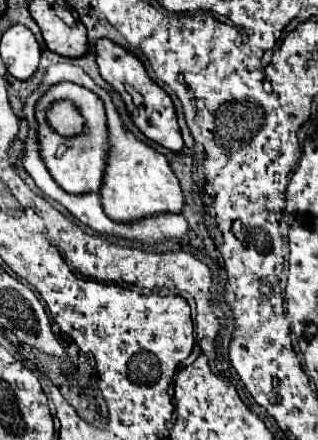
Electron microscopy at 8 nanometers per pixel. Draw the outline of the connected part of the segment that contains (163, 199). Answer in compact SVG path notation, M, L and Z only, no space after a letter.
M106 107L108 115L108 159L104 169L100 199L104 212L110 219L120 223L130 223L140 217L158 213L180 213L184 207L184 197L176 175L172 173L166 157L152 149L150 145L136 139L124 129L120 113L116 107Z

